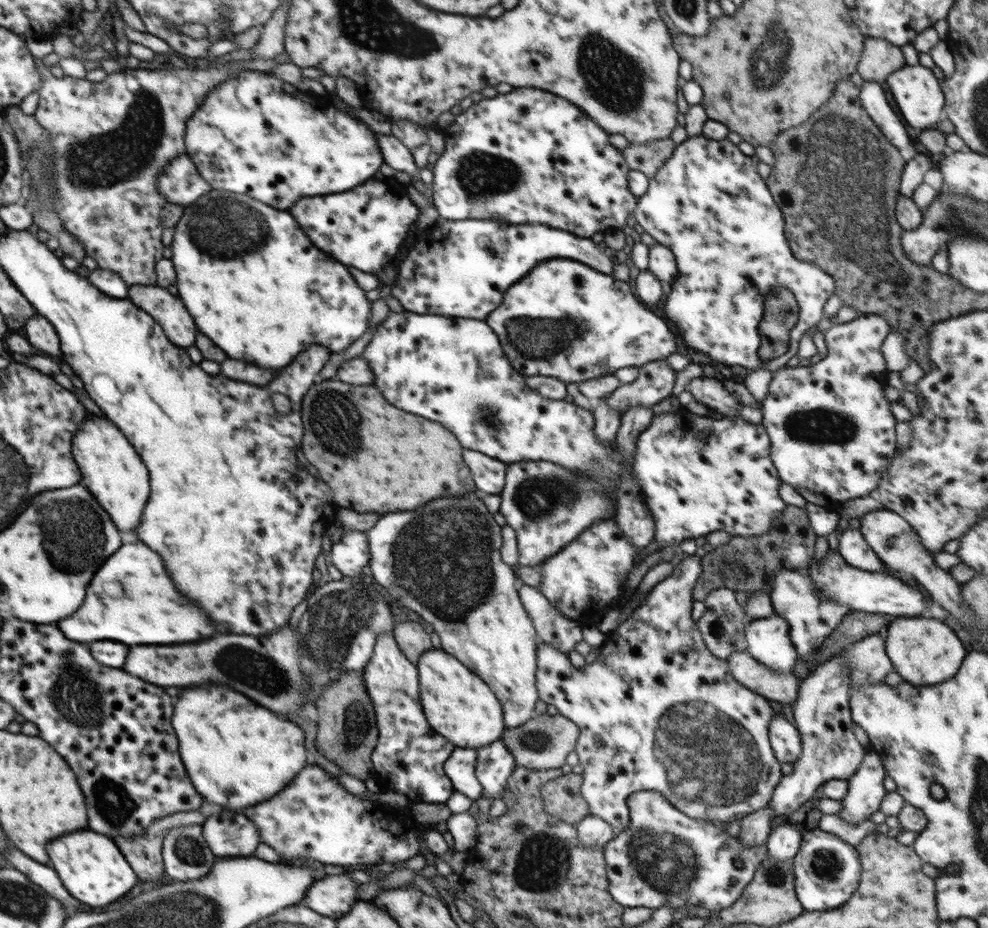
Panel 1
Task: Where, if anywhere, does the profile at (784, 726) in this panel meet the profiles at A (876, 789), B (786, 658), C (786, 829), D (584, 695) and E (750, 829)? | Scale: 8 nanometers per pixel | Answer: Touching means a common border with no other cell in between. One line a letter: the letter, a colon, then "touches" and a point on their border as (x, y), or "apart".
A: apart
B: apart
C: apart
D: touches (770, 741)
E: apart

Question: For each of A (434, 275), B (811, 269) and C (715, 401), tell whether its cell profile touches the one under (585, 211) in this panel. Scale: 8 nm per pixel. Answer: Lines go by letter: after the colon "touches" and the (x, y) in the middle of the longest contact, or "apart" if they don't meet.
A: touches (518, 224)
B: touches (635, 205)
C: apart

